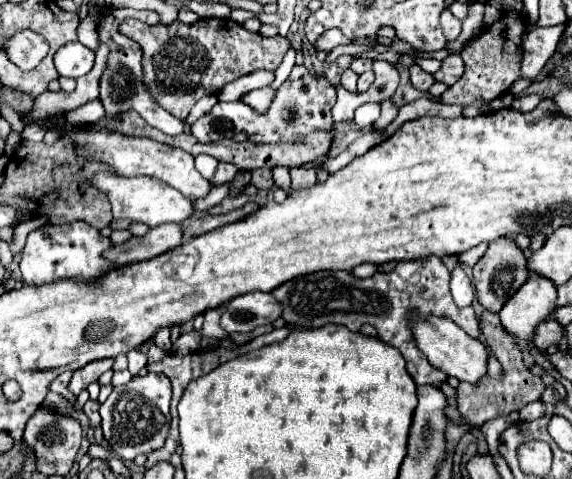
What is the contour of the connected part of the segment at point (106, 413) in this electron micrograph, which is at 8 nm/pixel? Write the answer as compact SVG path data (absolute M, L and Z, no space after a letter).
M163 374L135 376L129 384L113 388L111 396L101 404L101 428L111 450L121 460L133 460L139 454L149 454L165 446L171 428L171 382Z

